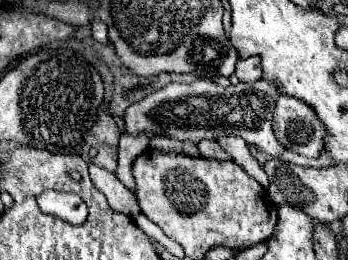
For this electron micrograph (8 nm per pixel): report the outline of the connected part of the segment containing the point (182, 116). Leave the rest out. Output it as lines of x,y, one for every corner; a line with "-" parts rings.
205,78
191,84
167,84
125,110
125,132
129,136
145,134
149,138
169,136
193,144
199,144
201,140
215,140
225,134
241,136
247,144
257,146
271,156
279,156
285,148
275,140
271,130
273,102
277,98
277,90
273,90
273,86
265,80
257,80
253,84
239,82
227,88
221,88

